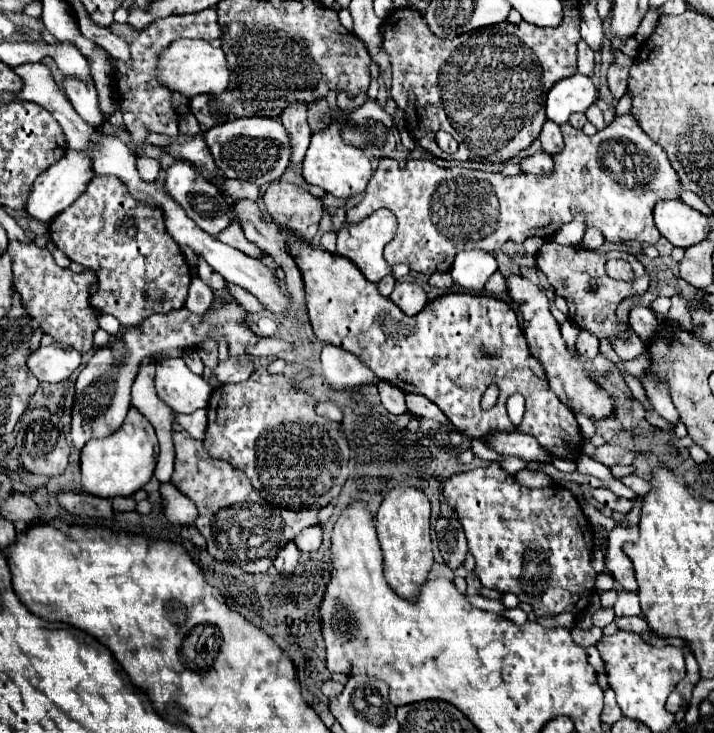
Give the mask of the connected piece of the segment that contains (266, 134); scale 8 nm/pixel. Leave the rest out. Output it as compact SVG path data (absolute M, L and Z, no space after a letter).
M244 117L226 121L204 131L204 141L214 157L216 167L226 179L252 181L258 187L264 187L272 181L278 181L290 165L290 147L284 125L278 117Z

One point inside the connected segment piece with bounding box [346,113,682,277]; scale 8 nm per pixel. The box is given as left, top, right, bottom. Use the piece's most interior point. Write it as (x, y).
(617, 176)

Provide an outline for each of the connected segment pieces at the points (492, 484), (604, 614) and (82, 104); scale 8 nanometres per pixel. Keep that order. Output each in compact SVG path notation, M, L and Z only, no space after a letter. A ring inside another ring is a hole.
M490 463L488 467L478 467L450 477L444 487L444 497L458 513L468 547L476 559L474 573L484 587L496 589L500 593L514 593L520 601L534 605L536 617L560 615L564 611L572 613L574 617L584 615L596 581L596 571L590 561L594 531L590 521L586 521L582 507L566 487L548 485L540 489L528 489L518 485L514 475L508 475L498 463Z
M600 607L596 613L592 613L592 623L596 625L596 627L606 627L608 623L612 623L614 621L614 611L610 609L610 607Z
M64 77L62 87L64 87L66 97L74 105L76 113L92 127L100 127L104 119L102 119L102 113L98 109L98 97L96 97L94 83L84 83L76 77Z

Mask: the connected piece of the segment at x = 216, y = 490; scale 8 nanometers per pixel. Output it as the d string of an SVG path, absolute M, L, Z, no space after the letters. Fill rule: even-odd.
M174 433L176 447L176 463L172 483L192 499L198 507L198 519L194 521L196 529L206 539L208 553L218 561L228 561L240 565L248 573L266 571L276 553L294 539L304 527L316 525L318 511L290 511L268 505L252 487L248 477L228 465L226 461L208 459L202 447L202 441L196 441L184 433Z

